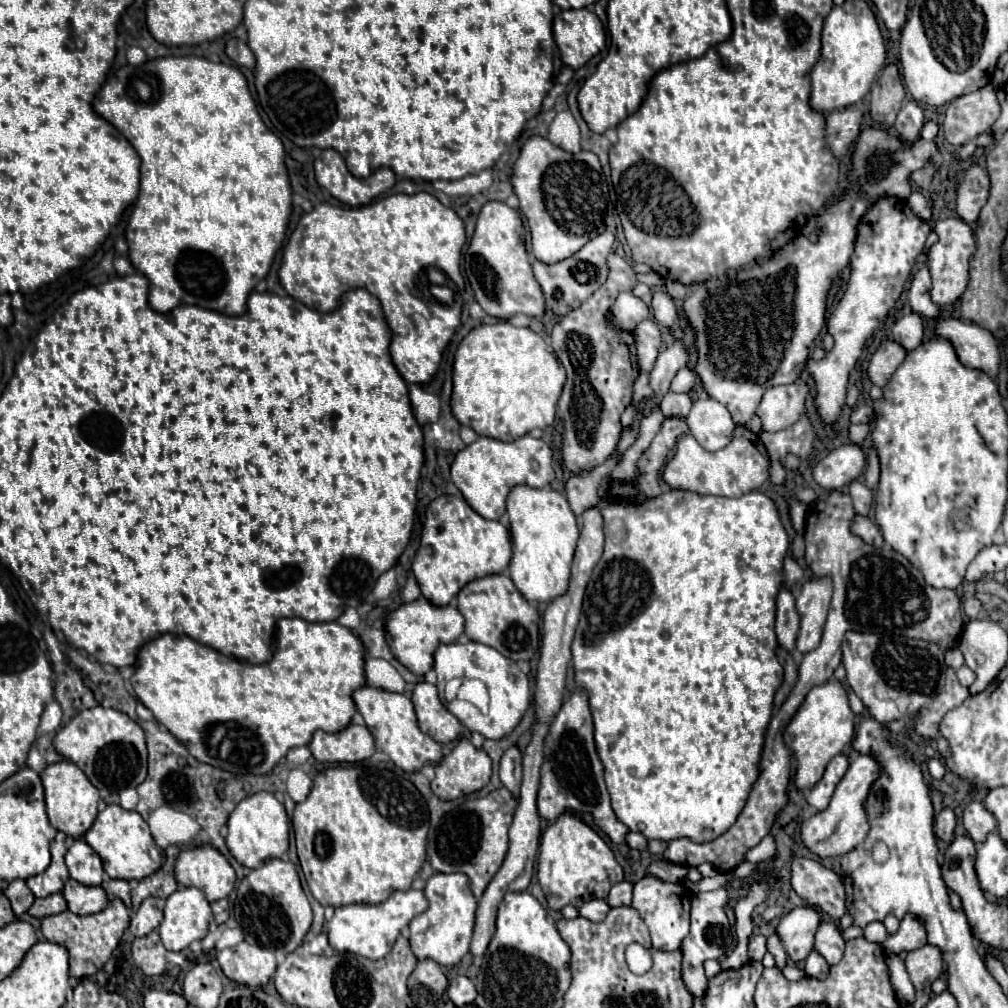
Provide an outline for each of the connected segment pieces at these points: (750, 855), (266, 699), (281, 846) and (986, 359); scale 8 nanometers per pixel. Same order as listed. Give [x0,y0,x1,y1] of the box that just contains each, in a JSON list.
[[745,838,775,862],[129,618,365,774],[227,792,289,868],[935,316,1001,380]]

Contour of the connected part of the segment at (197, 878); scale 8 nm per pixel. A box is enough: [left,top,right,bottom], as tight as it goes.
[175,844,235,902]

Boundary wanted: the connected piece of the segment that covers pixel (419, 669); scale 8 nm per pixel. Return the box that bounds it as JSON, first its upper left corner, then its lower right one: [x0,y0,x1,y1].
[387,596,463,676]

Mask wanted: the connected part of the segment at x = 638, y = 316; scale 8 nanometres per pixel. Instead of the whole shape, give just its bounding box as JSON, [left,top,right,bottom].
[611,292,649,332]

